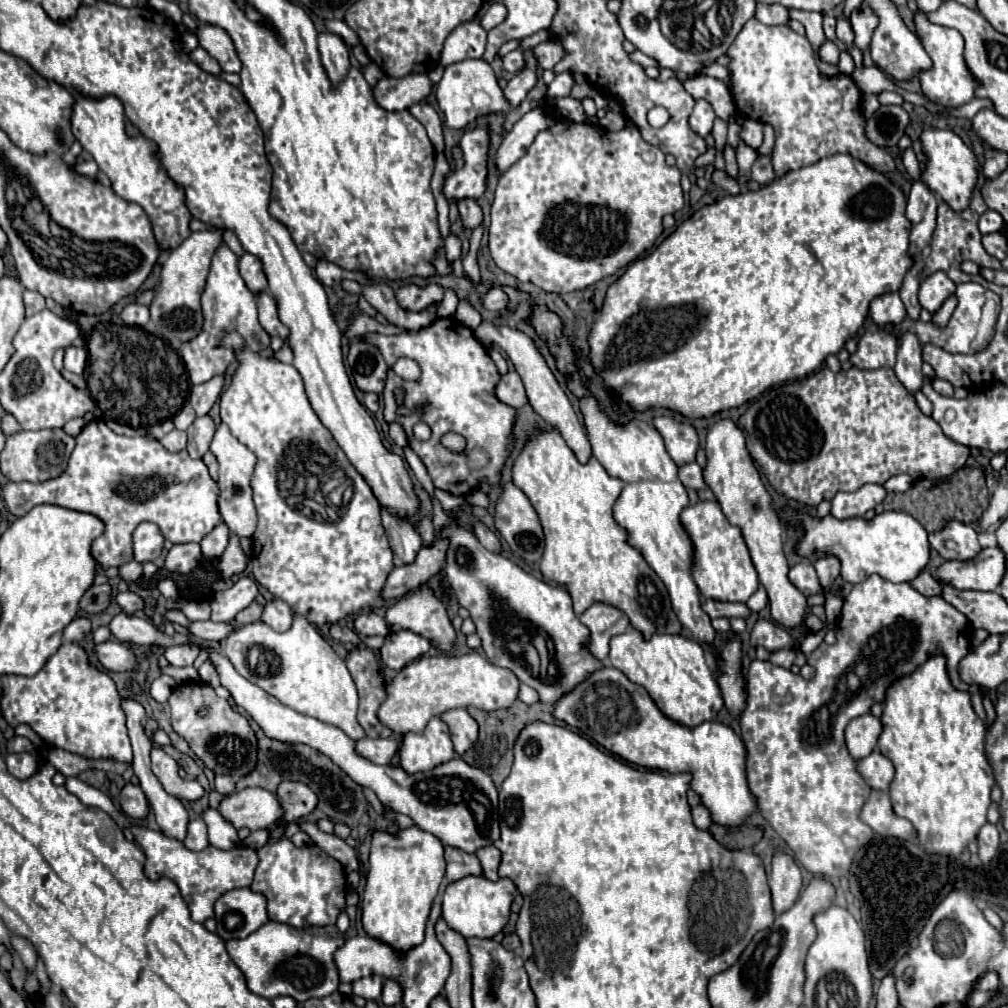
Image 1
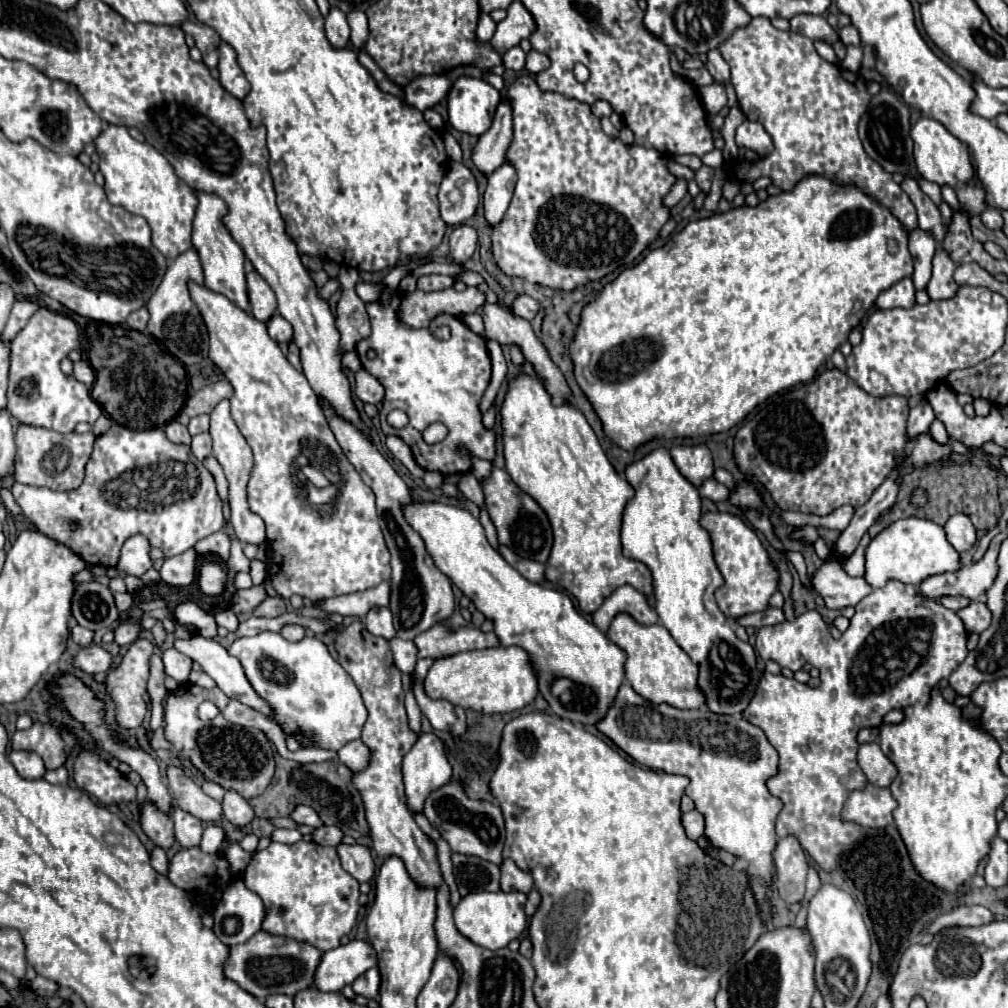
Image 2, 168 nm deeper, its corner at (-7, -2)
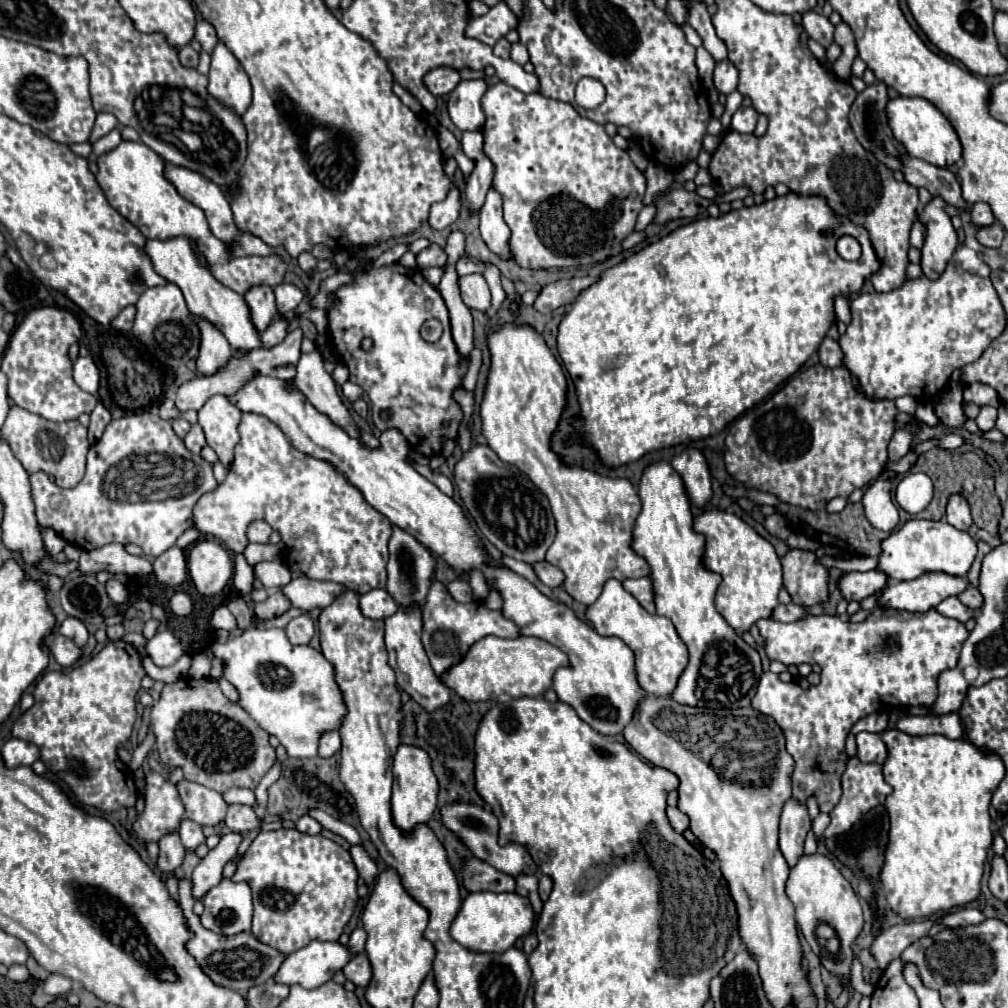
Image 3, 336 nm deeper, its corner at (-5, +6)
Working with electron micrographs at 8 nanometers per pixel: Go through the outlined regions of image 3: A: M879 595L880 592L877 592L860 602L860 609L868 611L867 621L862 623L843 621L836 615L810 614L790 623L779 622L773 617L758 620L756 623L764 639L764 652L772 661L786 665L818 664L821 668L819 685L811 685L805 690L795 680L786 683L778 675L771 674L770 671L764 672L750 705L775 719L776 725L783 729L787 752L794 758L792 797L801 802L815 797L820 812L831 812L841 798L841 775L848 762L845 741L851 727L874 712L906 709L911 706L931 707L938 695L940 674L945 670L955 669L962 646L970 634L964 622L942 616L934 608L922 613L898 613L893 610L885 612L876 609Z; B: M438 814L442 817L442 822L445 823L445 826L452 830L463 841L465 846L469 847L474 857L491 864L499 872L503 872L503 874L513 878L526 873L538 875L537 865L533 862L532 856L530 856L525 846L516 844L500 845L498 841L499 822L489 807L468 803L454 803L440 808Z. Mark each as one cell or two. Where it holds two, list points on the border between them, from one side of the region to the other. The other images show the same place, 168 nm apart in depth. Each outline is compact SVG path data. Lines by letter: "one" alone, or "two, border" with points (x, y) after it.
A: one
B: one

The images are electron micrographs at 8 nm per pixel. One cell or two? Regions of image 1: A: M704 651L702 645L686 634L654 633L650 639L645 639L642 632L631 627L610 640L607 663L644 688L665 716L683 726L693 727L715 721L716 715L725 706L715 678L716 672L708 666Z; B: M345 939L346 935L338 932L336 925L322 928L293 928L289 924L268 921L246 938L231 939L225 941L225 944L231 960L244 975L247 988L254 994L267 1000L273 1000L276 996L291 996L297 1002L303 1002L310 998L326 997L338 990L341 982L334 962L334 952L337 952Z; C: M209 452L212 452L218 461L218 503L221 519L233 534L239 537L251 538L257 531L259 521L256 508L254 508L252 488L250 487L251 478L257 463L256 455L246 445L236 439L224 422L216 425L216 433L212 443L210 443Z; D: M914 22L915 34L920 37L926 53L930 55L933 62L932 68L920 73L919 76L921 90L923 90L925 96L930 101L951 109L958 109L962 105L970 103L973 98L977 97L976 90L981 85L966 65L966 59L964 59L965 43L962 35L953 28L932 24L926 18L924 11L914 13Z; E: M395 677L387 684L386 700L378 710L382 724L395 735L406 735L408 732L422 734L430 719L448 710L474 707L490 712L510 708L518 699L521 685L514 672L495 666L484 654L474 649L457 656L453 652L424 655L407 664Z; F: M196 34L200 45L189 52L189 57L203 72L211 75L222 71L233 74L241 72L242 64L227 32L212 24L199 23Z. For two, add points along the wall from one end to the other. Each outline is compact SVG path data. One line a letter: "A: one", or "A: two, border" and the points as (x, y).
A: one
B: one
C: one
D: one
E: one
F: two, border (199, 46), (201, 45), (217, 61), (222, 70)

